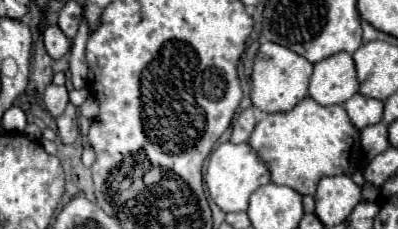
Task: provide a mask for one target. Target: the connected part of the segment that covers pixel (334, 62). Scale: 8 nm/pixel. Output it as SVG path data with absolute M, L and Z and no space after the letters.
M337 52L313 66L309 96L321 106L343 104L359 92L359 80L351 54Z

